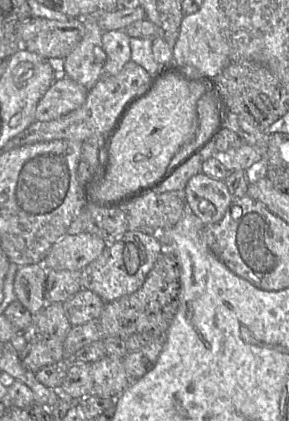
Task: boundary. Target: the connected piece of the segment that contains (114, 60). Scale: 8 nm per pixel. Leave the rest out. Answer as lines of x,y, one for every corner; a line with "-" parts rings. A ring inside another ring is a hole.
111,30
102,35
101,49
106,53
104,76
117,75
131,60
130,37
124,30

